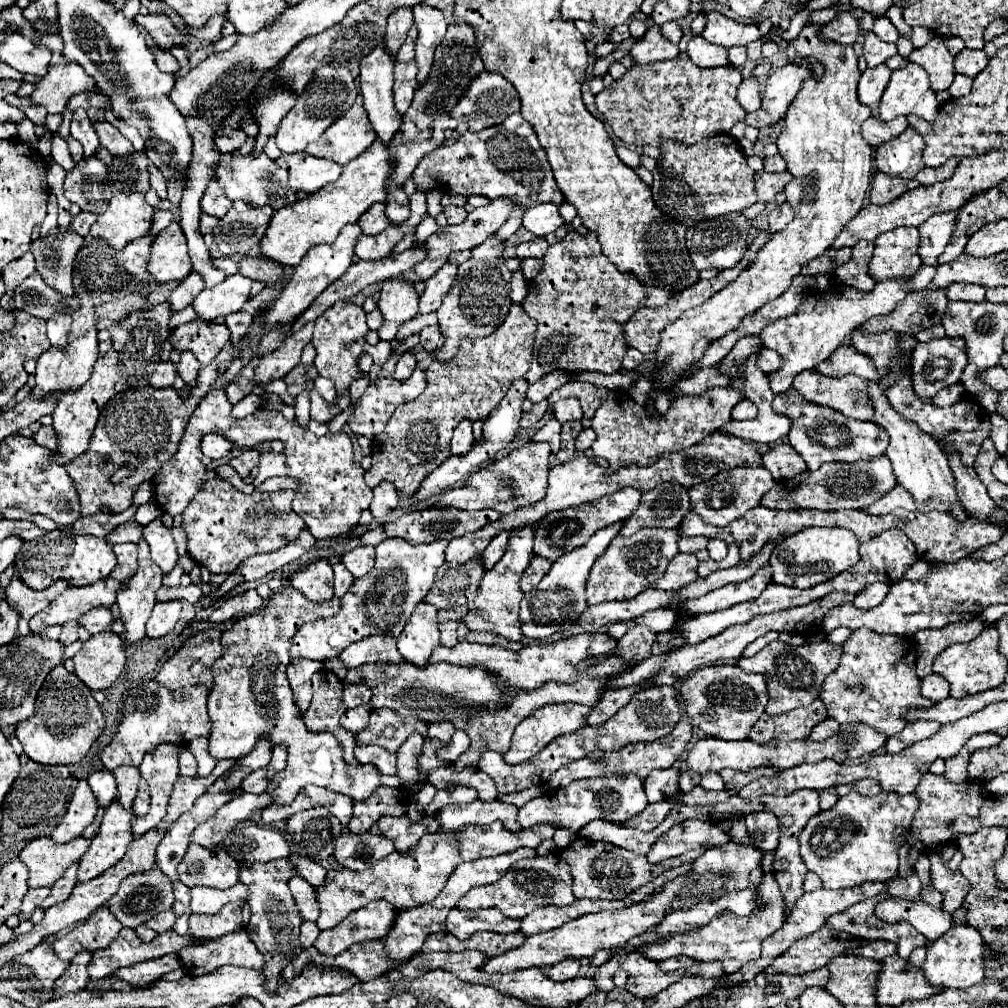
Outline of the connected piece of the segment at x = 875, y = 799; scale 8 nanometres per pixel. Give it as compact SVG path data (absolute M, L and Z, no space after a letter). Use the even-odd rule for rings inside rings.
M850 792L838 798L838 804L816 814L802 830L800 856L806 868L820 876L826 890L852 888L864 882L886 882L898 874L898 850L910 836L910 822L918 810L916 794L900 796L880 792L866 798Z

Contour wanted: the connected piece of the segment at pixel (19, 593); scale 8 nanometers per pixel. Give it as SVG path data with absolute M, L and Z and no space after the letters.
M16 566L14 568L14 580L6 587L6 601L21 615L18 622L20 639L25 638L26 634L28 634L28 630L30 630L30 628L28 628L30 618L32 618L36 612L44 610L48 602L52 602L64 588L68 588L68 584L66 584L64 580L58 580L58 582L54 582L50 588L46 588L46 590L42 590L42 592L34 592L34 590L30 590L30 588L18 578Z

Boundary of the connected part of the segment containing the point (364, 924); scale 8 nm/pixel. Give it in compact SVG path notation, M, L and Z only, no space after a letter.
M374 900L360 912L352 912L344 924L332 930L322 930L314 948L322 954L336 956L348 950L360 940L370 940L372 936L386 936L396 918L396 910L386 900Z

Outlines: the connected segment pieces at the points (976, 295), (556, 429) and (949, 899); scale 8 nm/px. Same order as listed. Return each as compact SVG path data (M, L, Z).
M952 284L946 288L948 300L962 300L962 302L980 302L984 300L986 290L976 284Z
M552 418L552 420L546 422L546 426L532 440L534 442L548 442L552 446L552 452L556 454L558 448L560 448L560 430L562 430L560 422L556 418Z
M930 854L928 858L932 862L932 886L944 896L944 912L952 914L962 906L972 886L960 870L948 870L946 862L938 854Z

